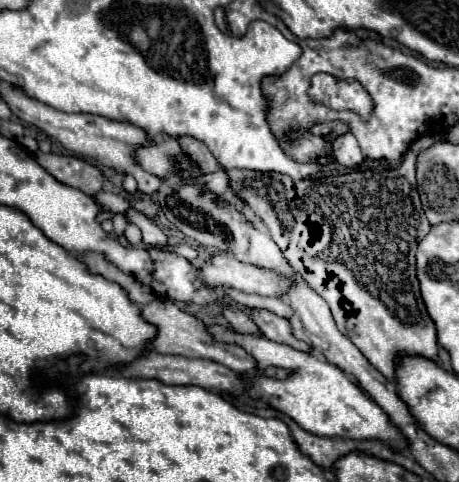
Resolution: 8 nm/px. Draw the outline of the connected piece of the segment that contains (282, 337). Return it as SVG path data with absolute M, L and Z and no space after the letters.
M251 310L249 314L251 314L253 322L261 328L265 338L269 338L273 342L279 342L279 344L287 344L287 346L291 346L295 350L301 350L301 352L309 352L309 354L313 352L313 348L307 342L301 342L293 336L289 320L279 318L269 310Z

